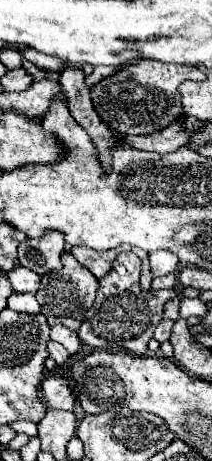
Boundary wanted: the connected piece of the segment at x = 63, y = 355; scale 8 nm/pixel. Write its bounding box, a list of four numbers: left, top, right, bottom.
[47,341,71,366]

